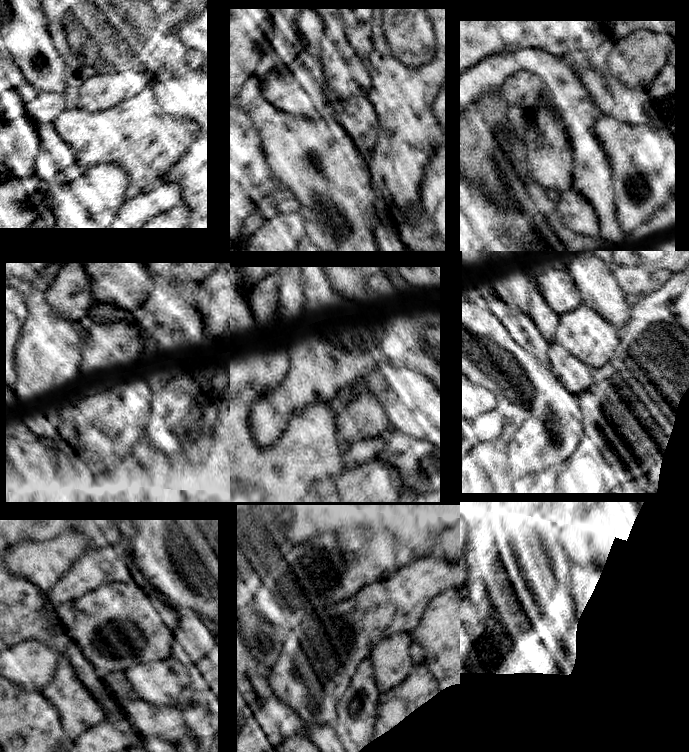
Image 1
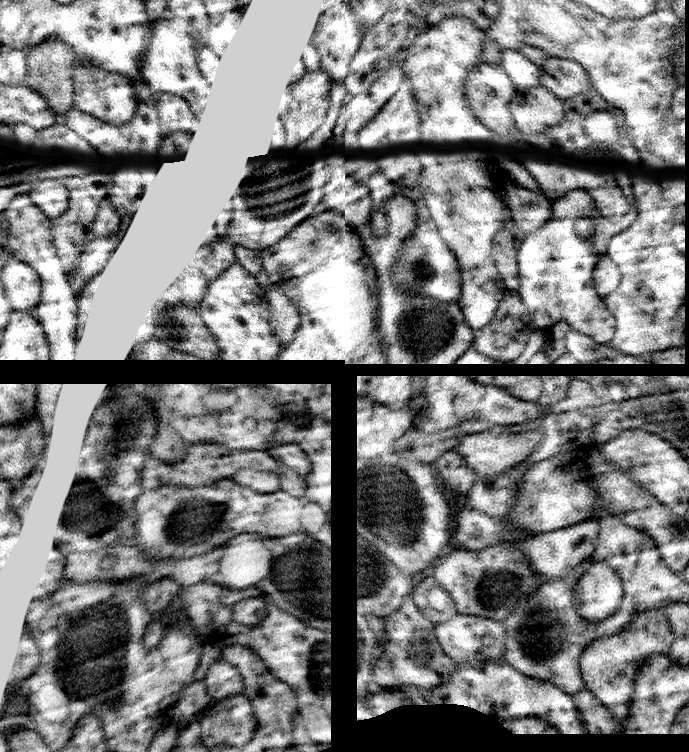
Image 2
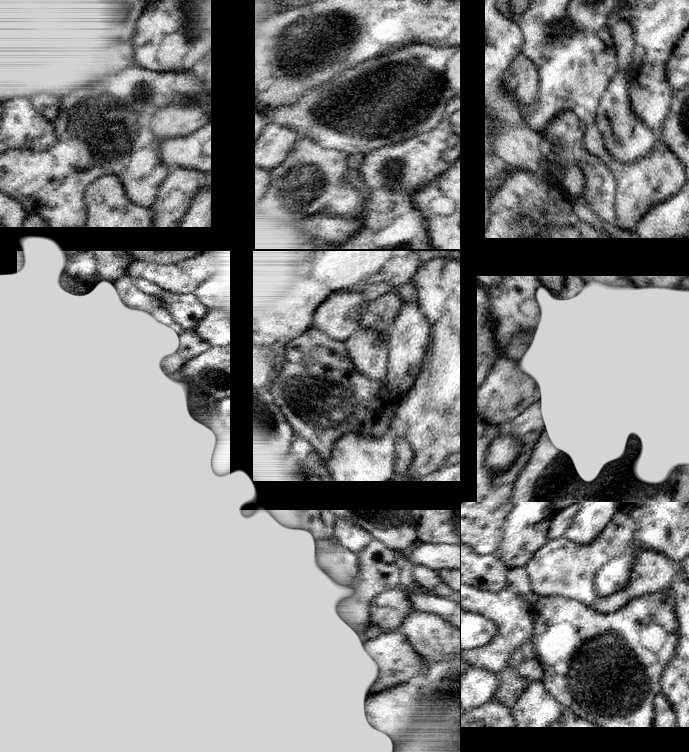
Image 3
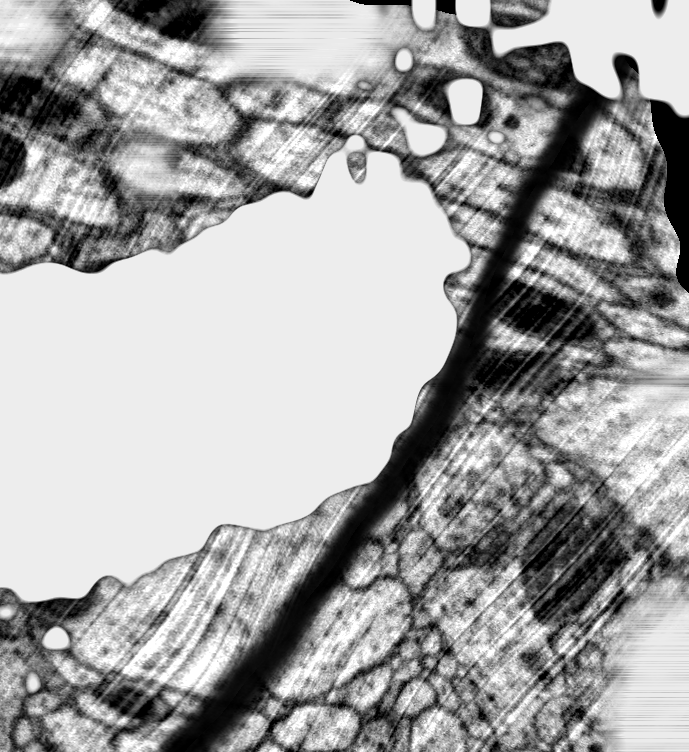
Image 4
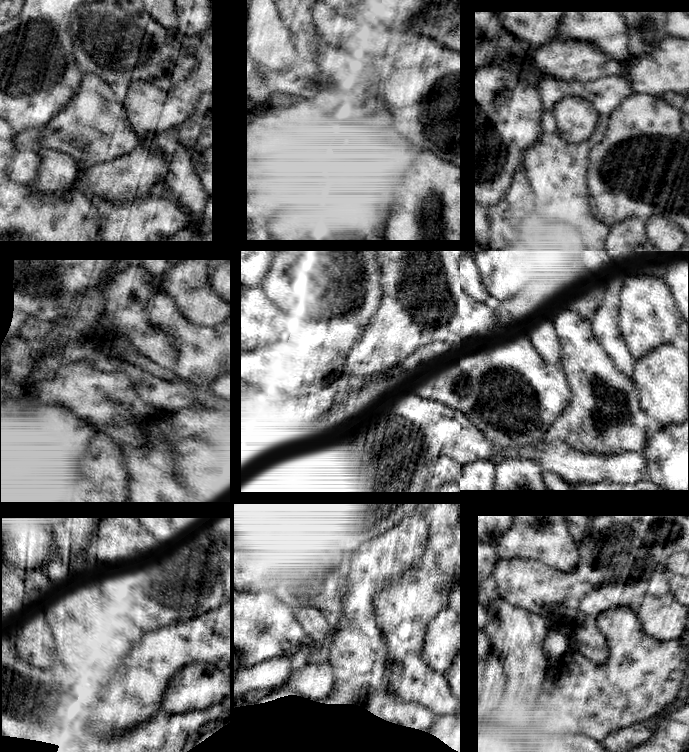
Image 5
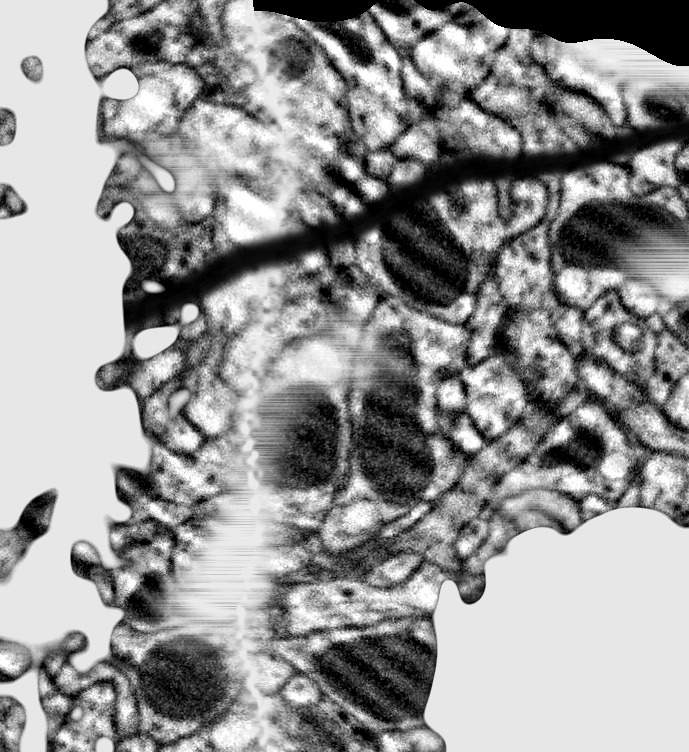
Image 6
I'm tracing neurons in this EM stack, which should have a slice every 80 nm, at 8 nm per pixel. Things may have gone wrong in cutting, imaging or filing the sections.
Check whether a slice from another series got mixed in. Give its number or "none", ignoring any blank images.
4

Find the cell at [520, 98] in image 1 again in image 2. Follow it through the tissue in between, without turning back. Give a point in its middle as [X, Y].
[10, 67]

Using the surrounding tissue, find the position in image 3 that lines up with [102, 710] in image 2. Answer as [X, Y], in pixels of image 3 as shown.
[94, 182]

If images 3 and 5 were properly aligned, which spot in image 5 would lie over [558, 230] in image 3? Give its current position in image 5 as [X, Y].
[106, 377]

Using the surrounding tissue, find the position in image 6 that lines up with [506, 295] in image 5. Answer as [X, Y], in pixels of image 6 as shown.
[496, 434]

